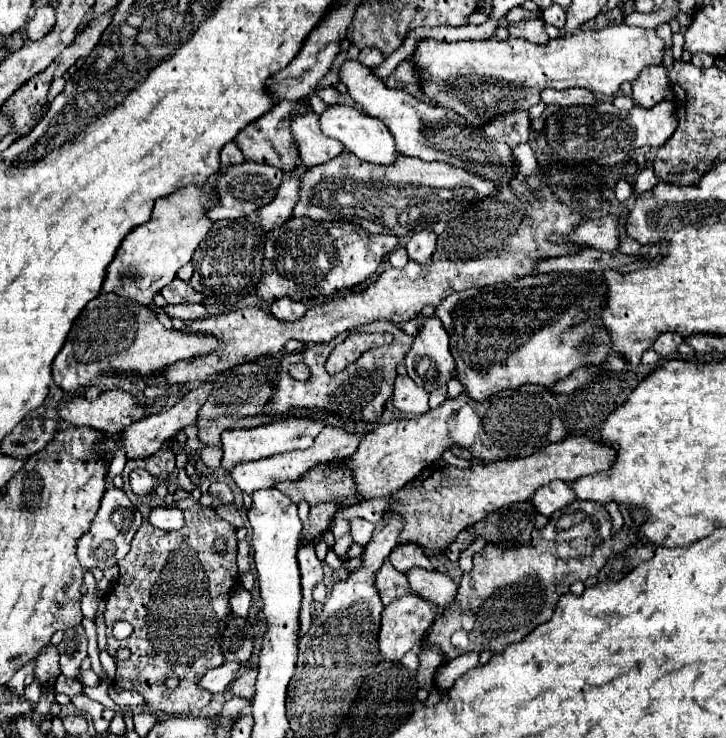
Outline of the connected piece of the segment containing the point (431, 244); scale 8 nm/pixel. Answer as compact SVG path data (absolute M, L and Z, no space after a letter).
M422 230L422 232L414 234L406 244L410 260L414 260L418 264L428 264L434 248L436 248L436 234L432 230Z

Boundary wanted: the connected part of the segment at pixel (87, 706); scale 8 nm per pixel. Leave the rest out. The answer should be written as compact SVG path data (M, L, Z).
M76 694L76 696L72 698L72 704L74 704L74 708L76 708L80 714L84 714L84 716L88 716L88 718L96 718L96 716L100 716L102 710L104 710L104 706L102 706L100 702L90 700L90 698L84 696L84 694Z

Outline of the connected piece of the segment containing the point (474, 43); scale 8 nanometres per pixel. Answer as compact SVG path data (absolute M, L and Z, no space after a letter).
M628 24L608 26L602 30L578 30L566 38L554 38L546 46L532 44L522 38L508 40L464 40L464 42L436 42L424 40L418 44L412 60L418 64L424 80L424 92L438 100L438 106L464 114L470 124L486 124L490 118L510 112L510 110L528 110L540 102L540 92L546 88L568 90L568 88L588 88L604 96L614 96L624 82L634 82L640 72L648 66L662 66L662 56L666 42L658 38L656 30L632 28Z

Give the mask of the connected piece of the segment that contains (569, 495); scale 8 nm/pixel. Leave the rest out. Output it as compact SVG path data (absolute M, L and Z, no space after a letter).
M554 480L550 484L546 484L544 488L540 488L534 496L532 496L532 506L536 508L538 514L542 516L550 516L554 512L558 512L560 508L568 506L572 500L576 500L574 490L560 480Z

